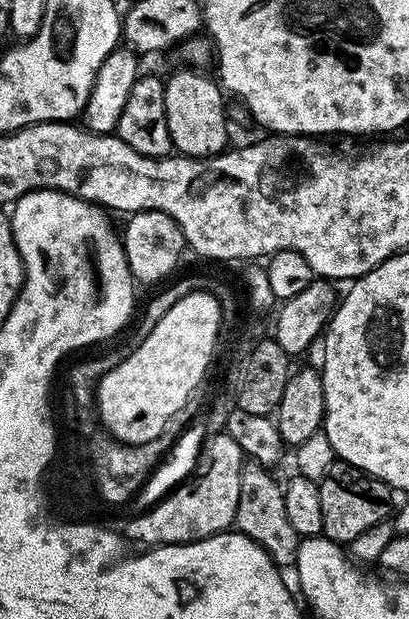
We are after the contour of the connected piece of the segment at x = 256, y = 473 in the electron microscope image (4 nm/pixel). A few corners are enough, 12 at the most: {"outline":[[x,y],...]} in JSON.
{"outline":[[244,464],[234,528],[280,567],[300,538],[270,468]]}

